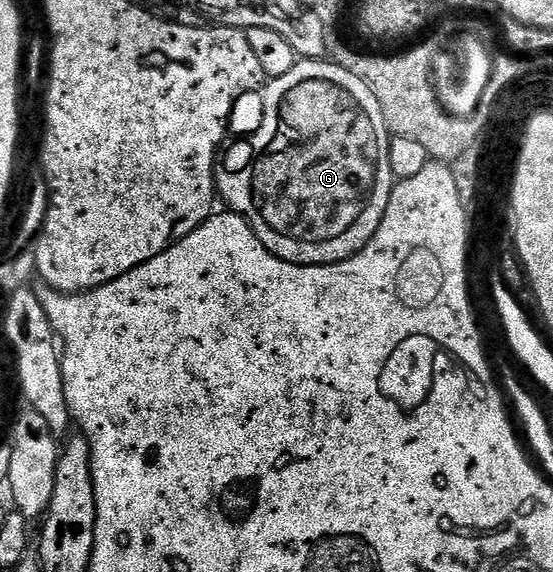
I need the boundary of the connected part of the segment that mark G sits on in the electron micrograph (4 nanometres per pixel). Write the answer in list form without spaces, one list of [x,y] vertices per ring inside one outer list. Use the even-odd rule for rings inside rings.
[[[301,59],[293,66],[291,73],[283,73],[283,77],[278,79],[269,79],[263,91],[264,95],[265,104],[261,107],[261,124],[258,125],[257,132],[250,139],[235,144],[226,155],[224,152],[216,168],[215,178],[220,202],[222,204],[225,202],[224,206],[228,210],[242,215],[255,229],[259,241],[263,241],[265,248],[283,261],[300,267],[326,267],[332,263],[347,261],[352,255],[358,255],[367,245],[367,241],[375,237],[391,201],[394,184],[377,183],[377,179],[388,180],[393,174],[389,160],[391,136],[383,121],[383,109],[379,109],[379,101],[375,101],[375,93],[371,93],[371,89],[367,89],[367,85],[359,81],[359,77],[354,77],[352,73],[347,73],[347,69],[325,59]]]

